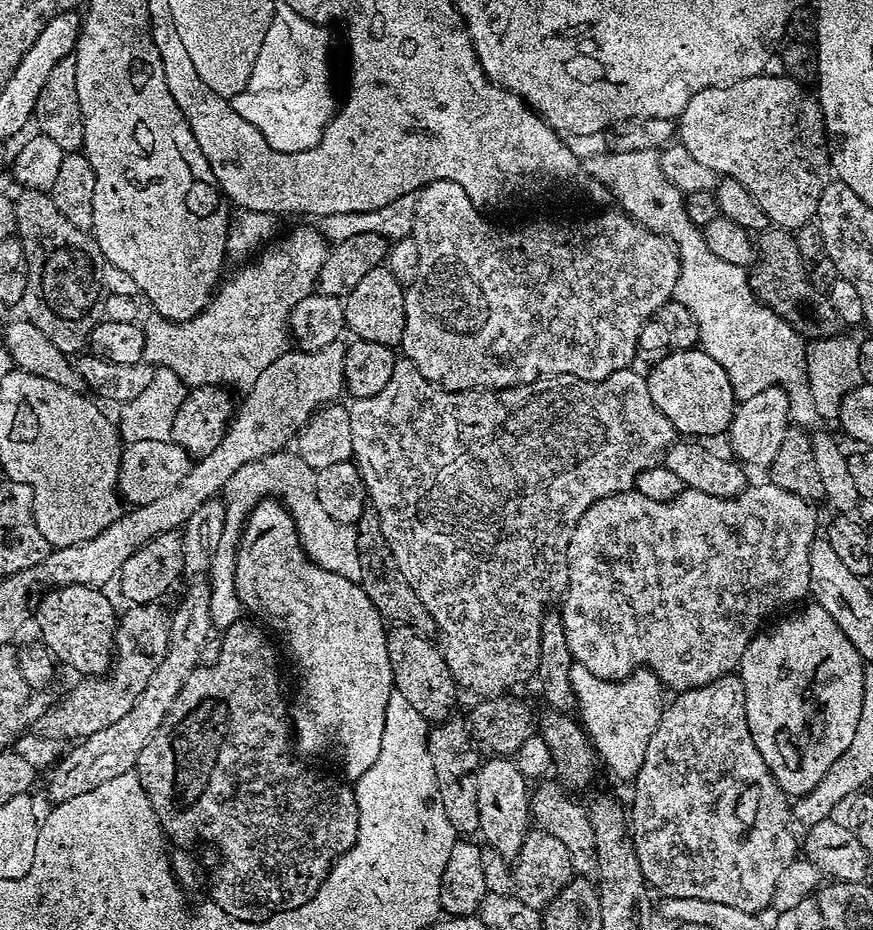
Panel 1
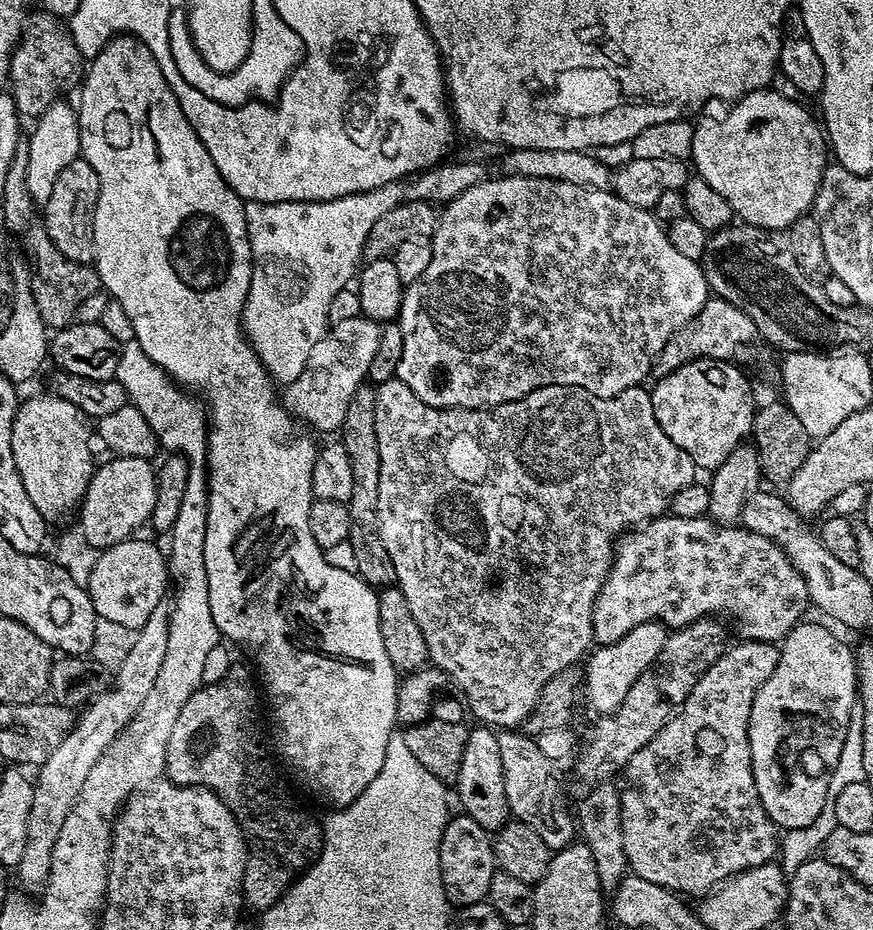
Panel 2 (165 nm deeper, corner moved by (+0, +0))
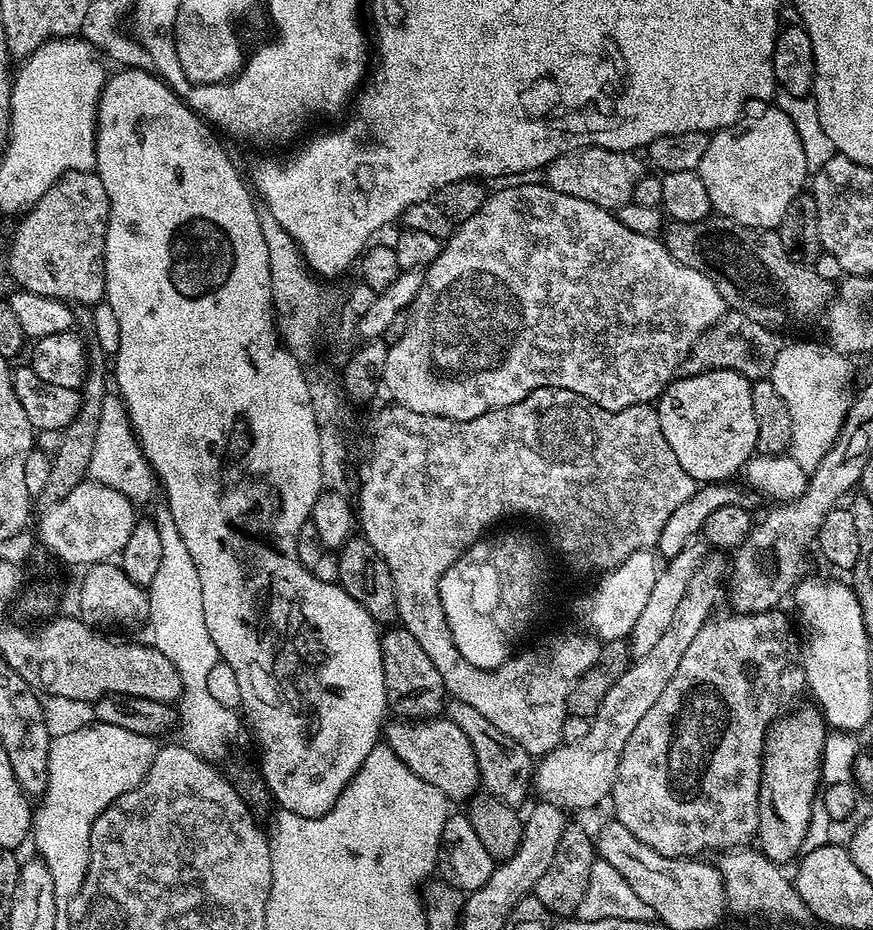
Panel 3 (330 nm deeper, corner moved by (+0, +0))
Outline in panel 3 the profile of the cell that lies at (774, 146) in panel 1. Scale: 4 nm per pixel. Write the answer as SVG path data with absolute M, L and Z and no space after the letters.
M768 107L761 116L749 115L737 120L730 128L711 133L698 171L706 186L706 194L710 194L713 213L747 228L776 230L779 229L790 202L794 202L794 198L805 187L810 169L806 166L806 150L802 150L802 138L798 138L794 122L790 122L781 108Z

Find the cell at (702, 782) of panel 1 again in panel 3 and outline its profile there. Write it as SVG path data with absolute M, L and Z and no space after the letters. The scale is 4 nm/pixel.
M728 610L728 611L725 611L725 612L726 612L726 614L725 614L725 616L720 616L720 615L721 615L721 614L716 614L716 615L713 615L713 617L712 617L712 619L711 619L711 620L707 620L707 621L706 621L706 622L705 622L705 624L704 624L704 625L703 625L703 626L702 626L702 630L698 630L698 635L697 635L697 636L696 636L696 637L695 637L695 638L694 638L694 642L690 642L690 646L689 646L689 648L687 648L687 649L686 649L686 655L685 655L685 656L684 656L684 657L682 657L682 662L678 662L678 670L674 670L674 678L670 678L670 682L666 682L666 690L662 690L662 694L661 694L661 695L660 695L660 697L658 697L658 702L654 702L654 706L650 706L650 711L649 711L649 712L647 712L647 714L646 714L646 715L644 715L644 717L642 717L642 722L638 722L638 726L637 726L637 727L636 727L636 728L635 728L635 730L634 730L634 734L630 734L630 740L629 740L629 741L628 741L628 742L626 742L626 748L625 748L625 750L623 750L623 752L622 752L622 756L621 756L621 760L620 760L620 761L619 761L619 762L618 762L618 768L617 768L617 776L616 776L616 777L615 777L615 778L614 778L614 780L613 780L613 784L612 784L612 790L611 790L611 795L610 795L610 803L611 803L611 802L612 802L612 808L613 808L613 810L614 810L614 811L616 811L616 812L613 812L613 813L614 813L614 818L615 818L615 820L616 820L616 821L617 821L617 822L619 822L619 824L621 824L621 825L622 825L622 826L626 826L626 830L630 830L630 834L634 834L634 838L638 838L638 842L642 842L642 843L643 843L643 844L645 844L645 845L646 845L646 846L650 846L650 850L654 850L654 851L655 851L655 852L657 852L657 853L658 853L658 854L662 854L662 855L663 855L663 856L675 856L675 857L677 857L677 858L696 858L696 857L699 857L699 856L700 856L700 855L701 855L701 854L704 854L704 853L700 853L700 852L714 852L714 853L713 853L713 854L720 854L720 853L723 853L723 852L724 852L724 851L725 851L725 850L731 850L731 849L737 849L737 848L743 848L743 847L745 847L745 846L748 846L748 845L751 845L751 844L752 844L752 843L753 843L753 841L755 841L755 840L756 840L756 839L757 839L757 834L756 834L756 831L757 831L757 830L758 830L758 802L759 802L759 801L760 801L760 775L761 775L761 774L762 774L762 761L763 761L763 759L764 759L764 740L765 740L765 739L767 739L767 737L768 737L768 730L769 730L769 728L771 728L771 727L772 727L772 721L773 721L773 720L779 720L779 719L780 719L780 717L781 717L781 716L783 716L783 715L785 715L785 713L787 713L787 712L788 712L788 711L789 711L789 709L791 709L791 708L792 708L792 707L793 707L793 705L795 705L795 704L796 704L796 703L797 703L797 701L796 701L796 702L795 702L795 700L796 700L796 699L798 699L798 698L799 698L799 696L800 696L800 695L802 695L802 694L803 694L803 695L805 695L805 692L806 692L806 685L805 685L805 682L804 682L804 666L803 666L803 663L802 663L802 644L801 644L801 641L800 641L800 640L799 640L799 639L798 639L798 632L797 632L797 629L796 629L796 628L795 628L795 627L794 627L794 624L793 624L793 628L794 628L794 629L792 629L792 624L791 624L791 622L790 622L790 621L788 621L788 620L787 620L787 618L786 618L786 617L784 617L784 616L783 616L783 614L782 614L782 613L783 613L783 611L780 611L780 610L773 610L773 611L771 611L771 612L745 612L745 613L742 613L742 612L733 612L733 611L731 611L731 610Z

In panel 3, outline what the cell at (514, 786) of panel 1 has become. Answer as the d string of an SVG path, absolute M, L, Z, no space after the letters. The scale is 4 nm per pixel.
M404 718L400 724L389 723L386 728L386 743L389 748L394 750L414 770L416 774L422 777L430 786L442 790L442 794L448 797L449 801L467 802L481 791L480 770L478 768L478 758L474 756L474 746L470 744L470 738L452 720L447 718L420 718L413 722L411 719Z

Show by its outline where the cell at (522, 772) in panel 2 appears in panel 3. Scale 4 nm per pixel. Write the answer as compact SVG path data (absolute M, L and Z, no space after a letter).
M452 698L447 701L446 716L457 724L474 746L474 756L478 758L483 791L502 802L520 806L528 796L528 788L530 792L533 787L534 758L528 753L526 746L514 742L510 734L502 734L502 730L498 730L494 722L489 722L485 716L478 714L478 710L474 710L474 706L461 700Z

